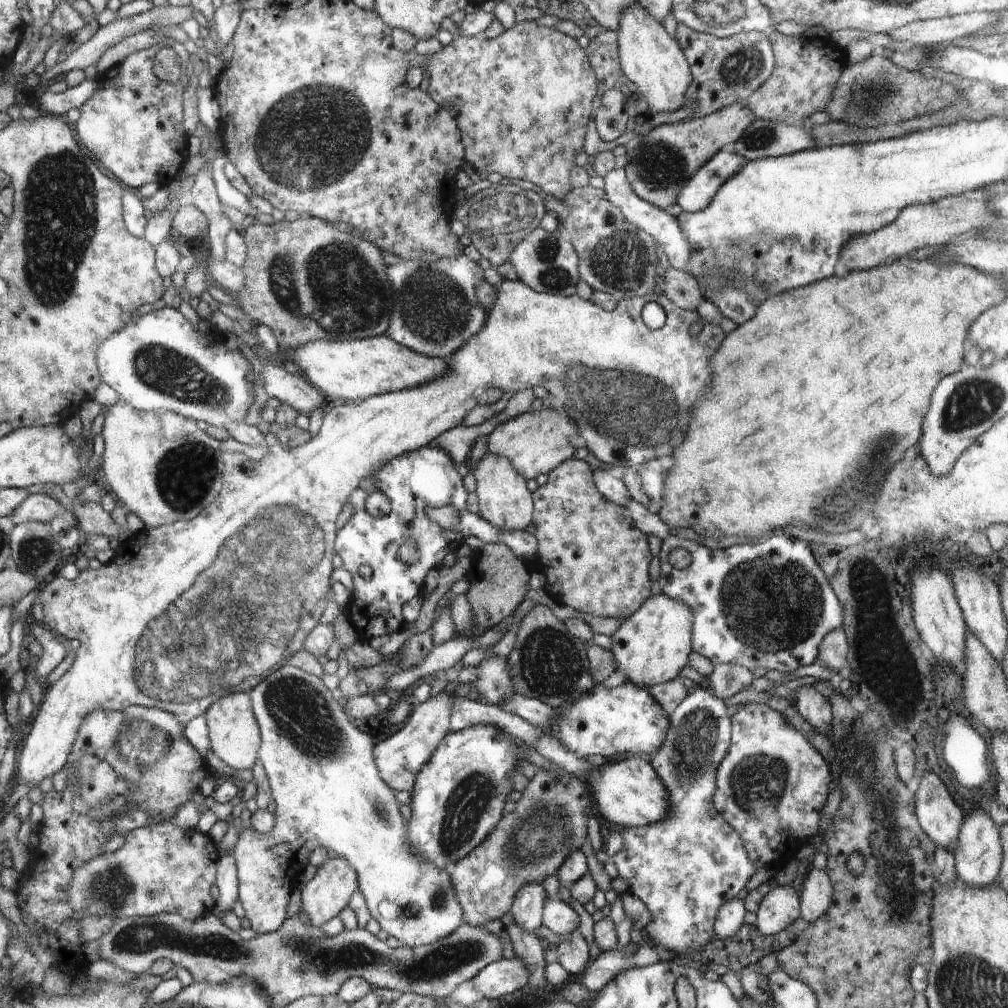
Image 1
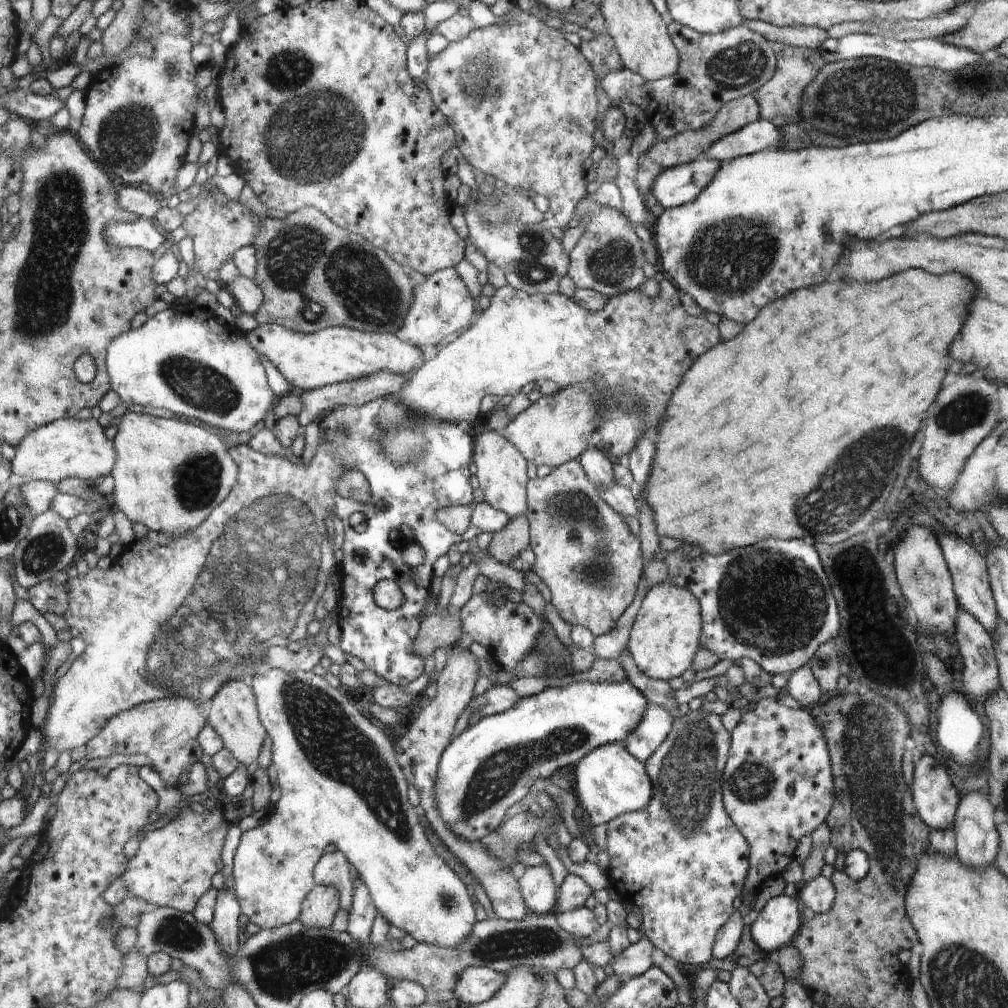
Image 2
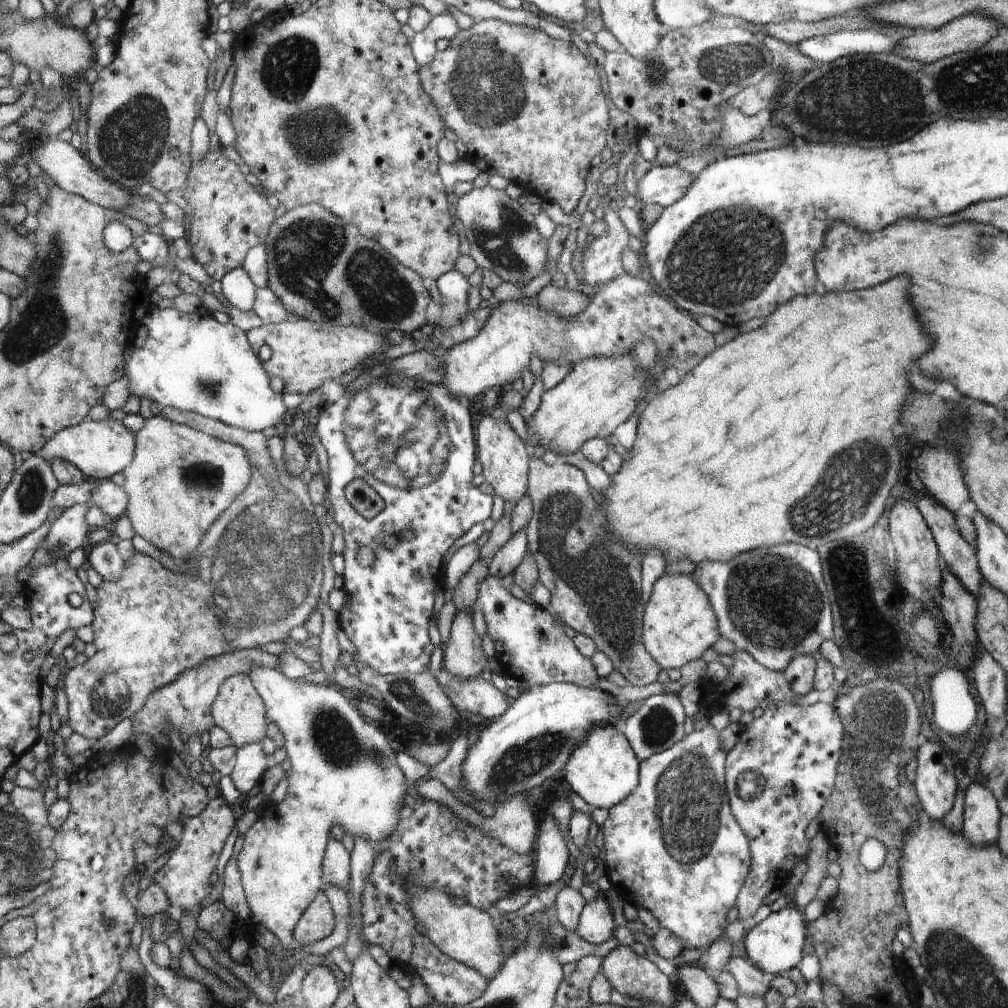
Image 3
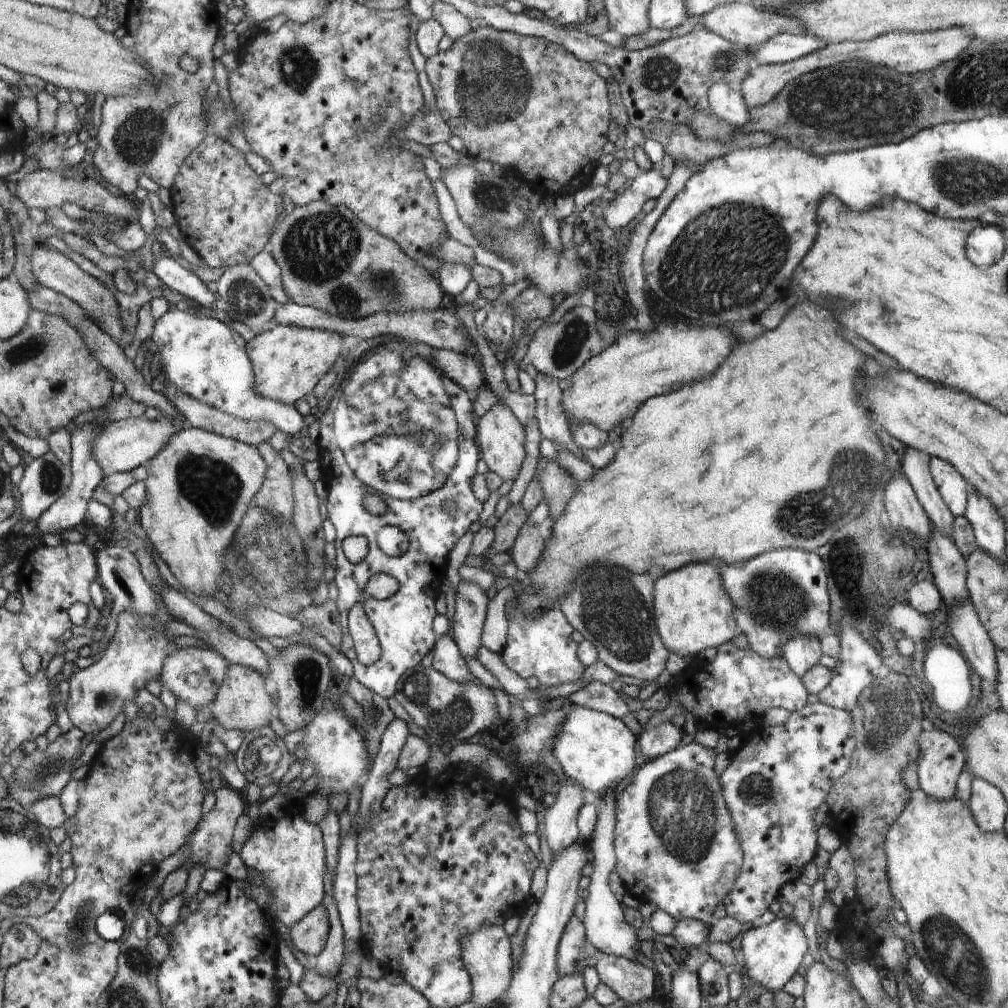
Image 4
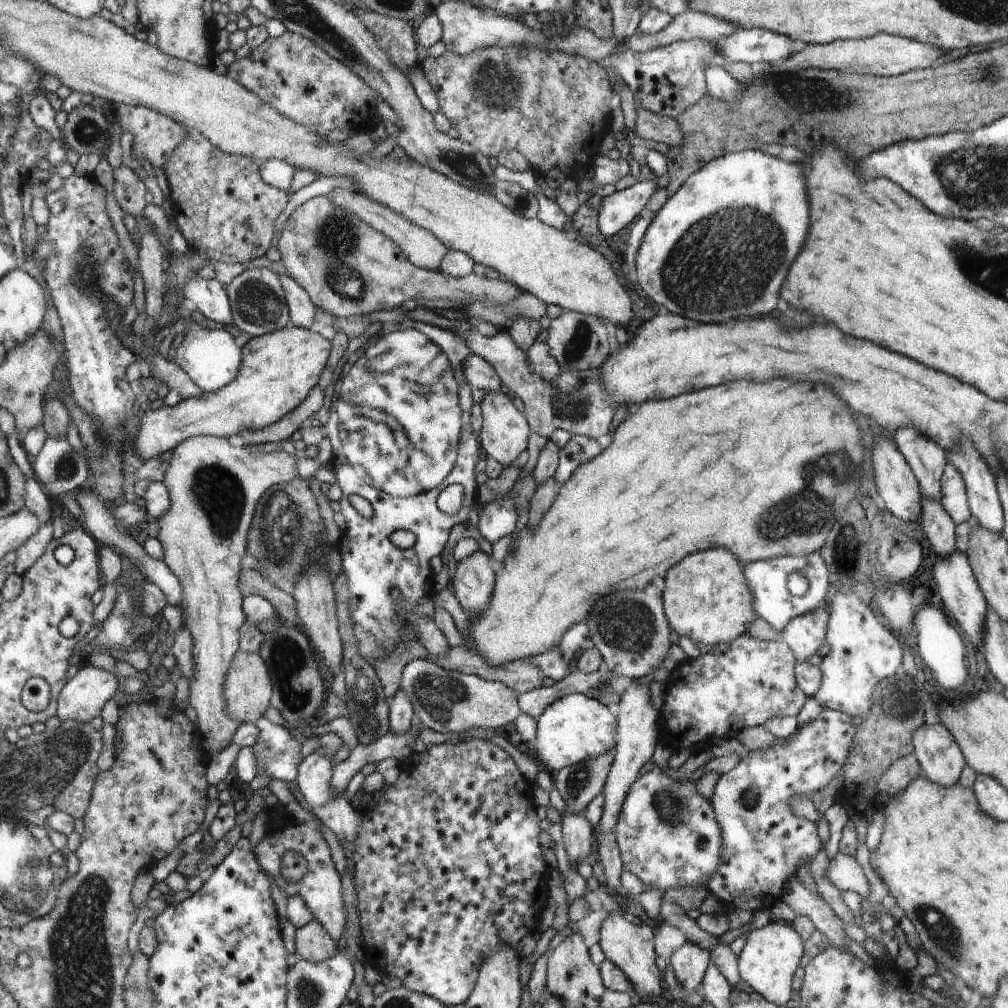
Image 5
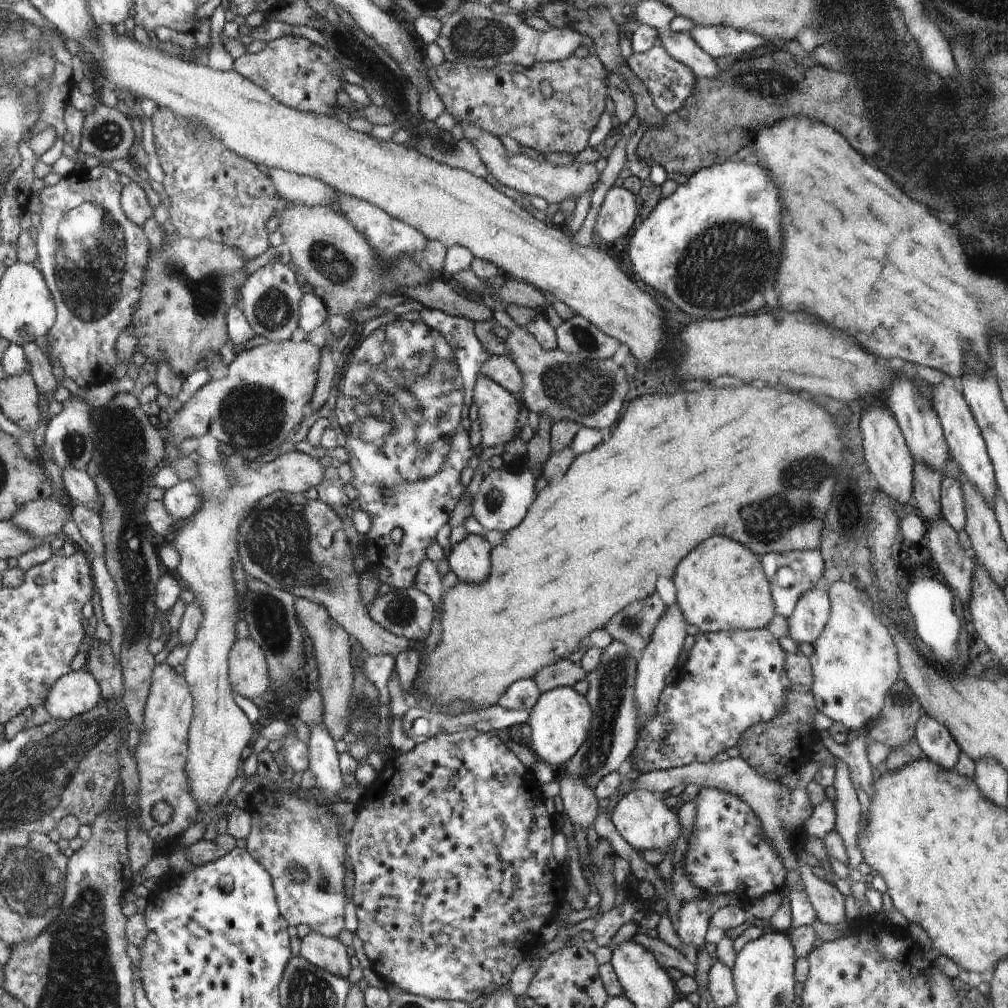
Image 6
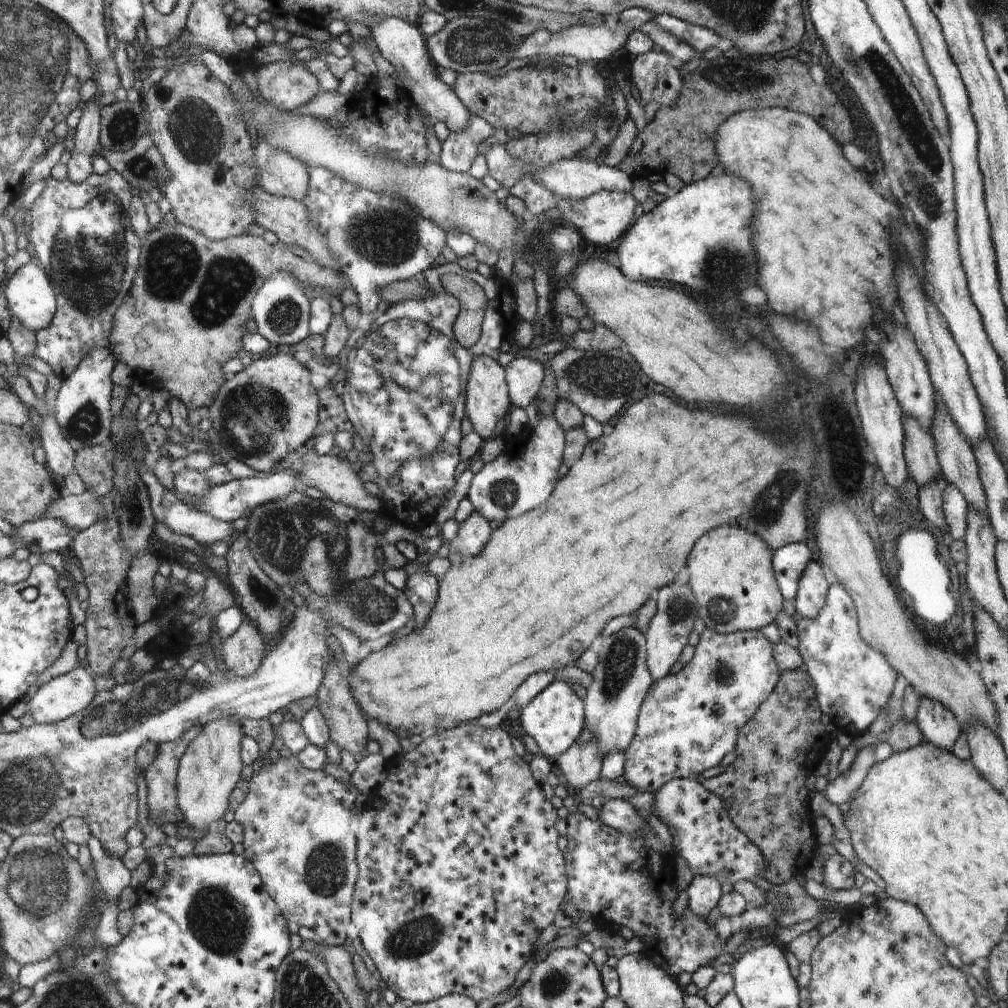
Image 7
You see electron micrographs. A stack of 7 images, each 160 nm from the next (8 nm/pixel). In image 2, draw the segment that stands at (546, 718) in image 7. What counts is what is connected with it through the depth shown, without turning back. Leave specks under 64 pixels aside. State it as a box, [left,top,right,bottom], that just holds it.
[574,742,652,825]

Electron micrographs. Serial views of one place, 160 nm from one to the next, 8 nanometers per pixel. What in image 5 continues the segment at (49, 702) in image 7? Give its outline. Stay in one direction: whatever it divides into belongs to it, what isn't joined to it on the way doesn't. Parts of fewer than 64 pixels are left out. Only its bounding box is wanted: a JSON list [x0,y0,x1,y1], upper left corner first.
[58,664,118,723]

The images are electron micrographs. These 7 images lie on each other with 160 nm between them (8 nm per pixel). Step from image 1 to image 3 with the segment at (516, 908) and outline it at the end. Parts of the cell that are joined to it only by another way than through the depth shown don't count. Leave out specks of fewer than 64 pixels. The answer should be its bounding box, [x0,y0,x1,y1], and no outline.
[534,815,571,890]

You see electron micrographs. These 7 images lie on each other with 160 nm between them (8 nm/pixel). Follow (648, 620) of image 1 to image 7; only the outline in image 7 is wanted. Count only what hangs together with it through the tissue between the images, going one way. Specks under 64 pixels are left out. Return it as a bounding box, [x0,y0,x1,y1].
[690,526,784,633]

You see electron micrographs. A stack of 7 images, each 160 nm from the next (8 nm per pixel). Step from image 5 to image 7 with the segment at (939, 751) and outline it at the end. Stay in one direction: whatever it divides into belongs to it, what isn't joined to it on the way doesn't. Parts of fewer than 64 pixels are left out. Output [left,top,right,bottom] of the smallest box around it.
[915,697,963,751]

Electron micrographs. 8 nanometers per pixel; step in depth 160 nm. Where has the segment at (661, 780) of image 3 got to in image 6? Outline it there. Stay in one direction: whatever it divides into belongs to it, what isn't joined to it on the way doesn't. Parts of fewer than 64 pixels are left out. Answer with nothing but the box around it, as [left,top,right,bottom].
[610,789,684,854]

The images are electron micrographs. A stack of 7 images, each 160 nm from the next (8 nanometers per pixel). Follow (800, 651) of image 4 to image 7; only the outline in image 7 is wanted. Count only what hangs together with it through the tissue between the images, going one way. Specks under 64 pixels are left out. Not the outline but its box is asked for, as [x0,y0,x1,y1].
[794,560,829,618]

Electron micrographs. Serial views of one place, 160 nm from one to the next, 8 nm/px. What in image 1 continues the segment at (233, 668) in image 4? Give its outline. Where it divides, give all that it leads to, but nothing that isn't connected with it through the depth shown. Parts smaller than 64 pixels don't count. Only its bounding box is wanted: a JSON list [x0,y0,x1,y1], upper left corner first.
[204,691,262,770]

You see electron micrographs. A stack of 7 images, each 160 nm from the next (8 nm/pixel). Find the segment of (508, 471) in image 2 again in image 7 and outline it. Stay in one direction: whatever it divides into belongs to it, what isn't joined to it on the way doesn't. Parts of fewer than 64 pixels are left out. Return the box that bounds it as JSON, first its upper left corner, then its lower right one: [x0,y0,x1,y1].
[465,356,510,441]

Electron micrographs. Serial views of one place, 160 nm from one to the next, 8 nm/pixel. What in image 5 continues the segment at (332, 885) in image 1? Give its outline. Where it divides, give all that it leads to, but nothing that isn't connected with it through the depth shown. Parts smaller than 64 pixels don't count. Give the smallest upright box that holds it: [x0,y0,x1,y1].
[295,920,339,963]

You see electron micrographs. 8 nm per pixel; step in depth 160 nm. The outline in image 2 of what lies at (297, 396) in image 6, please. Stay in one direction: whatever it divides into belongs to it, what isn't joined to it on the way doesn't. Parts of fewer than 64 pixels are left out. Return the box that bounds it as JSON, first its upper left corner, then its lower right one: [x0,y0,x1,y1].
[12,324,423,483]

